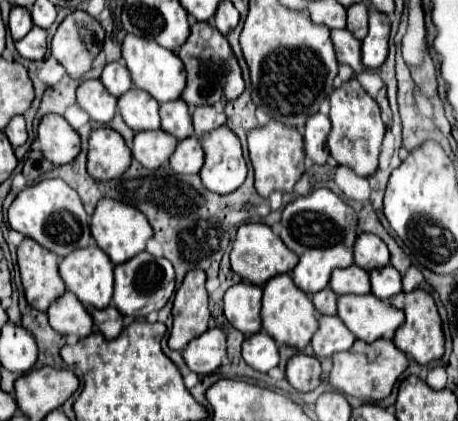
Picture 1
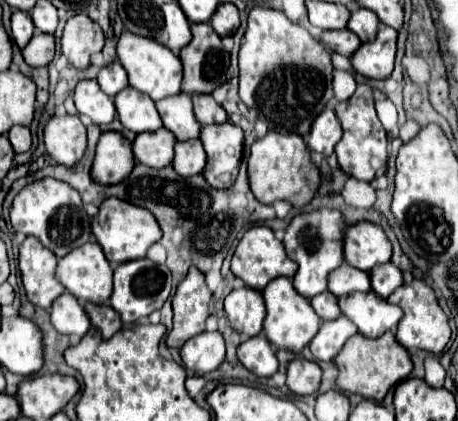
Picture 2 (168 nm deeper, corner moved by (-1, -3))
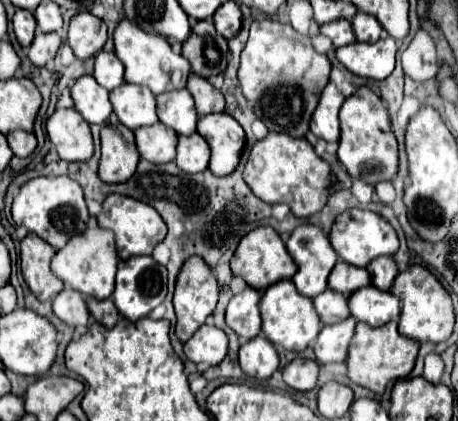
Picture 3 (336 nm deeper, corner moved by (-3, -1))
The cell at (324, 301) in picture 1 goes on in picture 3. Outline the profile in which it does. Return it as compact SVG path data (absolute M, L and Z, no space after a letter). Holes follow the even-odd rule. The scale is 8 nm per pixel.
M329 288L323 294L319 294L313 300L313 304L315 304L315 310L325 326L335 324L335 322L343 322L345 318L351 316L349 306L347 306L347 296L343 296L341 292L329 290Z

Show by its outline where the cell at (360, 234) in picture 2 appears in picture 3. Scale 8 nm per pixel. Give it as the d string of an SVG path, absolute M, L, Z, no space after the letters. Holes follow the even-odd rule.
M351 208L351 210L345 210L343 214L339 214L331 226L329 238L331 238L331 246L335 246L335 252L339 254L339 258L343 262L359 266L359 268L365 268L377 256L393 256L399 248L399 238L397 238L397 232L393 230L393 226L383 216L379 216L371 210L361 210L361 208Z

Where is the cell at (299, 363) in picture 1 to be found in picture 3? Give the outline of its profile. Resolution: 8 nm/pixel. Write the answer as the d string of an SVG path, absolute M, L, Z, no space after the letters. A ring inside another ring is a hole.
M295 358L283 368L283 380L287 386L305 392L317 386L317 372L319 372L319 364L315 360Z

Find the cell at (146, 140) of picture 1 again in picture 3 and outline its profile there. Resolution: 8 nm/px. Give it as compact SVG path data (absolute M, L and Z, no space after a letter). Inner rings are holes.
M161 122L151 126L141 126L135 130L137 150L149 162L171 162L175 160L177 134Z

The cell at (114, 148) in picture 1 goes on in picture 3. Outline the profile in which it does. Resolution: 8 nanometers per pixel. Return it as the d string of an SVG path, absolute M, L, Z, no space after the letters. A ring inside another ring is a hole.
M107 124L101 130L101 162L99 178L107 184L127 182L135 174L139 152L133 132L123 124Z

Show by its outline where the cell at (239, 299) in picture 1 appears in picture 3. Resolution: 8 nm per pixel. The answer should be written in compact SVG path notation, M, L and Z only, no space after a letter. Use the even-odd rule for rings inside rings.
M247 286L241 294L235 294L227 304L225 322L239 336L241 342L255 338L261 332L259 298L259 292Z

